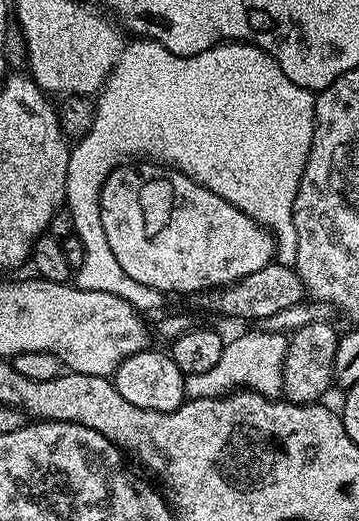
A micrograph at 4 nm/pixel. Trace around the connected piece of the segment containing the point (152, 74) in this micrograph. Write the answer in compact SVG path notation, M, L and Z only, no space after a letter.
M133 40L133 41L130 41L130 42L129 42L129 43L128 43L128 45L126 45L126 48L125 48L125 50L124 50L124 51L123 51L123 52L122 52L122 53L121 53L121 55L120 55L120 56L119 56L119 60L118 60L118 61L117 61L117 63L116 63L116 64L114 64L114 66L113 66L113 71L111 71L111 72L110 72L110 73L109 73L109 77L108 77L108 78L106 78L106 80L105 80L105 84L104 84L104 86L102 86L102 87L101 87L101 89L100 89L100 91L99 91L99 93L98 93L98 94L97 94L97 95L96 95L96 98L95 98L95 109L94 109L94 120L93 120L93 126L92 126L92 128L91 128L91 129L90 129L90 130L89 130L89 131L87 131L87 132L86 132L86 134L85 134L85 135L84 135L84 136L83 136L83 137L81 137L81 138L79 138L79 139L76 139L76 141L74 141L74 142L73 142L73 143L72 143L72 146L71 146L71 149L70 149L70 151L69 151L69 163L68 163L68 164L67 164L67 184L66 184L66 185L65 185L65 206L66 206L66 207L67 207L67 209L68 209L68 211L69 211L69 215L70 215L70 216L71 216L71 220L72 220L72 221L73 221L73 233L74 233L74 235L75 235L75 237L77 237L77 239L79 239L79 240L80 240L80 242L81 242L81 243L82 243L82 244L83 244L83 264L82 264L82 265L81 265L81 267L79 267L79 269L78 269L78 270L76 270L76 271L75 271L75 286L76 286L76 289L79 289L79 290L90 290L90 291L91 291L91 292L107 292L107 293L108 293L108 294L110 294L110 295L111 295L111 296L119 296L119 300L123 300L123 301L124 301L124 302L126 302L126 303L127 303L127 304L131 304L131 305L132 305L132 306L133 306L133 307L134 307L134 308L135 308L135 309L136 309L136 310L138 310L138 311L139 311L139 312L146 312L146 311L145 311L145 310L157 310L157 309L159 309L159 308L160 308L160 306L161 306L161 298L162 298L162 299L163 299L163 294L162 294L162 291L159 291L159 290L157 290L157 289L156 289L156 288L155 288L155 287L154 287L154 286L148 286L148 285L147 285L147 284L139 284L139 280L134 280L134 278L132 278L132 277L131 277L131 276L127 276L127 272L123 272L123 268L119 268L119 260L115 260L115 252L111 252L111 244L107 244L107 232L103 232L103 220L102 220L102 219L101 219L101 217L99 217L99 216L98 216L98 215L100 215L100 213L101 213L101 189L102 189L102 188L103 188L103 184L104 184L104 183L105 183L105 181L106 181L106 180L107 180L107 176L108 176L108 175L109 175L109 174L110 174L110 173L111 173L111 171L113 171L113 170L115 170L115 169L117 169L117 167L118 167L118 166L120 166L120 165L122 165L122 163L124 163L124 162L125 162L125 161L126 161L126 160L137 160L137 159L141 159L141 160L156 160L156 161L157 161L157 162L158 162L158 163L161 163L161 164L164 164L164 165L166 165L166 166L168 166L168 167L170 167L170 168L172 168L172 169L175 169L175 170L177 170L177 171L178 171L178 172L179 172L179 173L181 173L181 174L186 174L186 176L187 176L187 177L189 177L189 178L190 178L190 179L191 179L191 180L195 180L195 181L196 181L196 182L197 182L197 183L199 183L199 184L200 184L200 185L201 185L201 186L202 186L202 187L203 187L203 188L207 188L207 189L208 189L208 190L210 190L210 191L211 191L211 192L215 192L215 196L223 196L223 200L227 200L227 204L231 204L231 205L232 205L232 206L234 206L234 207L235 207L235 208L239 208L239 212L243 212L243 213L244 213L244 214L246 214L246 215L247 215L247 216L251 216L251 220L255 220L255 221L256 221L256 222L257 222L257 224L258 224L258 225L259 225L259 226L261 226L261 227L262 227L262 228L264 228L264 229L265 229L265 230L268 230L268 231L269 231L269 233L270 233L270 234L272 234L272 235L273 235L273 241L274 241L274 243L275 243L275 262L276 262L276 263L277 263L277 264L279 264L279 265L285 265L285 266L289 266L289 267L295 267L295 252L296 252L296 251L297 251L297 249L298 249L298 248L299 248L299 236L295 236L295 216L294 216L294 215L293 215L293 209L294 209L294 208L295 208L295 196L296 196L296 195L297 195L297 193L298 193L298 192L299 192L299 180L300 180L300 179L301 179L301 177L302 177L302 176L303 176L303 168L304 168L304 167L305 167L305 165L306 165L306 164L307 164L307 156L308 156L308 155L309 155L309 153L310 153L310 152L311 152L311 144L312 144L312 143L313 143L313 104L314 104L314 101L315 101L315 98L314 98L314 95L313 95L313 94L312 94L312 93L310 93L310 91L307 91L307 90L304 90L304 89L303 89L303 88L299 88L299 84L295 84L295 80L287 80L287 76L286 76L286 75L285 75L285 73L284 73L284 72L283 72L283 68L282 68L282 67L281 67L281 65L280 65L280 64L278 64L278 63L277 63L277 61L275 61L275 60L274 60L274 59L273 59L273 58L272 58L272 56L271 56L271 55L269 55L269 54L268 54L268 53L267 53L267 52L263 52L263 51L262 51L262 50L261 50L261 49L259 49L259 48L258 48L258 47L257 47L257 46L250 46L250 45L249 45L249 43L248 43L248 42L226 42L226 41L224 41L224 42L222 42L222 43L221 43L221 45L219 45L219 46L212 46L212 48L210 48L210 49L209 49L209 50L204 50L204 51L203 51L203 52L199 52L199 53L198 53L198 54L196 54L196 55L195 55L195 56L179 56L179 55L178 55L178 54L176 54L176 53L175 53L175 52L171 52L171 51L170 51L170 50L168 50L168 49L167 49L167 48L163 48L163 47L162 47L162 46L160 46L160 44L159 44L159 43L157 43L157 42L151 42L151 41L148 41L148 40Z

